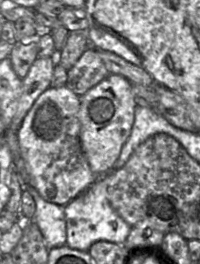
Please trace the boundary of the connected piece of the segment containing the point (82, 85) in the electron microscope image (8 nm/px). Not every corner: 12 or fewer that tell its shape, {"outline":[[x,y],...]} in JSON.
{"outline":[[89,46],[67,74],[82,96],[110,73],[100,50]]}

